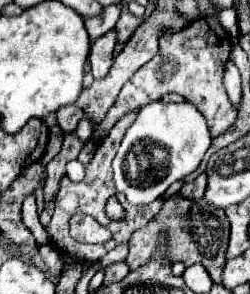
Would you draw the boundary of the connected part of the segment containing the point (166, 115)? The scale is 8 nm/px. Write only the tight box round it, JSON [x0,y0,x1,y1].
[113,102,211,204]

